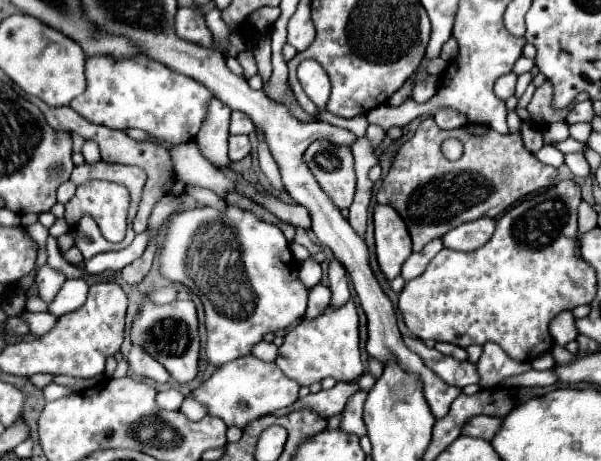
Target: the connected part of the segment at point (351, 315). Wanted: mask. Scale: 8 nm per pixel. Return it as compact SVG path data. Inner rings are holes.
M349 300L339 310L327 308L319 318L299 322L287 336L275 364L283 370L285 376L293 378L301 386L311 386L323 378L335 380L355 380L363 374L363 362L359 352L359 316L353 300Z

